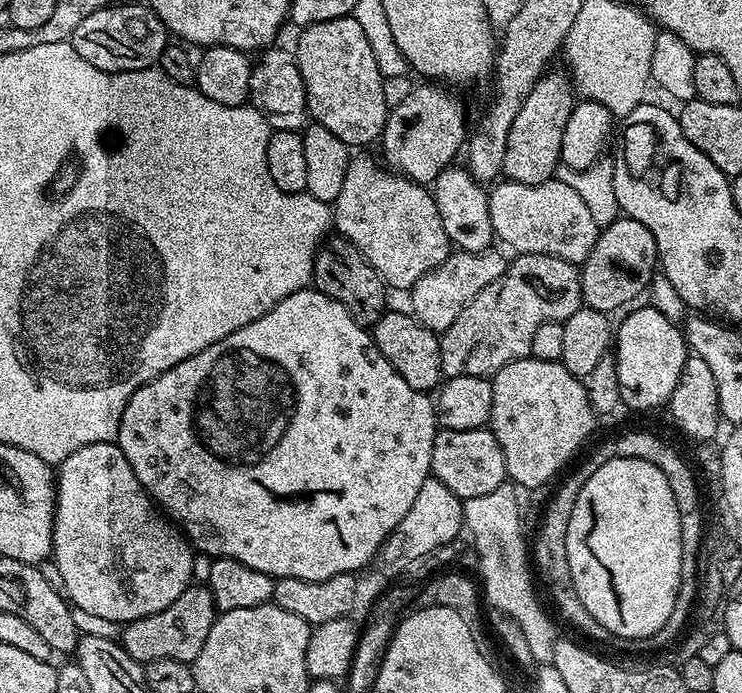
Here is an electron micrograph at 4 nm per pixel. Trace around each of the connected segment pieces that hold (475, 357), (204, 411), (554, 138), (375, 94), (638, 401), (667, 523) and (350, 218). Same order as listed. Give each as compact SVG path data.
M521 252L508 260L508 268L474 298L440 336L442 370L445 377L491 378L502 366L531 357L530 342L538 326L563 322L584 304L577 265L546 254Z
M309 286L298 290L295 296L287 296L282 298L282 302L278 306L274 306L271 312L262 314L262 318L258 318L254 322L250 322L247 328L239 328L234 330L232 336L222 338L222 342L218 342L214 346L206 346L206 350L202 350L198 354L194 354L190 358L186 358L182 362L178 362L176 368L171 368L165 375L154 378L151 384L144 384L137 392L128 400L128 407L122 410L122 418L120 419L120 434L118 443L122 454L126 458L126 462L130 462L132 469L136 471L136 477L141 486L143 486L153 501L173 521L178 522L179 527L186 533L187 539L190 541L191 547L197 553L207 553L213 558L225 556L226 558L234 558L238 562L242 562L242 566L250 566L250 570L262 570L262 574L273 578L306 578L310 582L318 582L326 578L334 578L334 574L346 574L347 572L359 573L359 568L364 568L372 561L375 561L377 552L380 551L385 536L392 533L392 528L398 526L398 522L402 518L406 518L406 514L414 506L414 498L418 494L418 490L422 490L422 482L426 478L426 474L432 471L432 437L434 435L434 404L431 399L426 398L425 393L416 392L414 386L406 386L406 381L398 378L398 370L394 370L390 366L390 362L386 362L382 358L382 354L376 351L375 344L370 342L370 332L367 327L362 326L358 322L354 322L350 318L350 314L344 312L341 304L336 304L334 298L329 296L321 296L315 287Z
M549 70L530 90L526 102L522 102L522 110L514 117L514 126L510 126L510 138L506 138L506 158L503 175L519 184L541 184L553 179L561 167L560 151L562 150L562 130L566 130L566 122L570 118L570 110L574 103L574 89L571 79L563 71Z
M356 17L318 22L303 29L299 35L294 53L305 86L307 115L353 149L363 149L360 148L363 144L375 145L388 121L390 99L384 93L386 79L379 72L374 52Z
M651 306L633 307L614 332L614 355L623 407L663 409L678 386L678 374L690 354L684 333Z
M612 456L610 462L602 462L602 466L586 478L586 486L578 490L570 527L566 529L566 558L570 558L570 574L574 578L574 590L578 590L578 598L582 598L582 606L590 610L594 622L603 626L609 637L617 636L625 642L645 640L666 626L682 578L680 514L666 474L645 458Z
M364 154L349 159L346 179L334 202L335 231L363 254L389 289L410 290L422 274L446 262L450 254L435 195L406 176L379 172L370 157L360 155Z

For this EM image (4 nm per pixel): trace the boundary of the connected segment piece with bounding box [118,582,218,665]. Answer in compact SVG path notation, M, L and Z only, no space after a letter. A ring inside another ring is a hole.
M193 582L170 602L170 606L166 606L166 610L123 625L121 632L124 633L118 636L118 643L130 658L142 665L154 662L154 658L174 658L183 664L191 664L198 658L198 650L206 646L206 634L210 634L210 626L214 626L217 615L212 592L203 583Z

